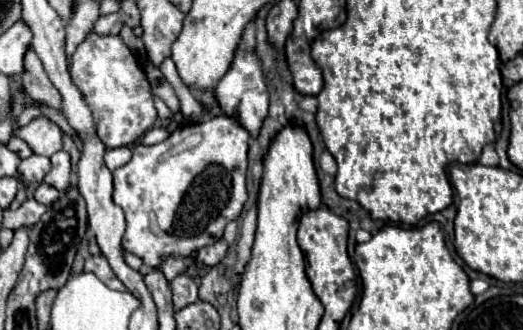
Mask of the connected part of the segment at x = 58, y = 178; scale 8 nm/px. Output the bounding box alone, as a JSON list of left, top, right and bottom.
[45,151,71,191]

